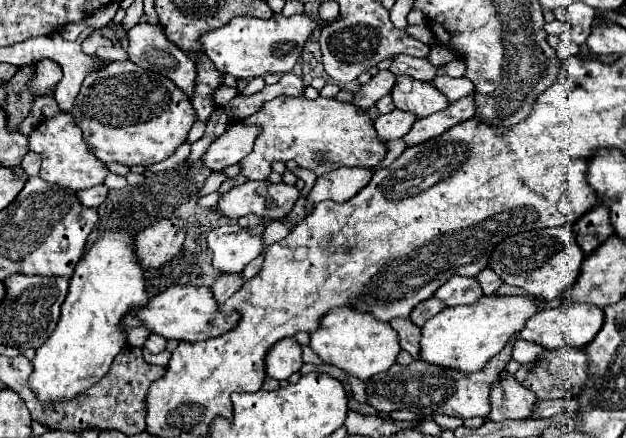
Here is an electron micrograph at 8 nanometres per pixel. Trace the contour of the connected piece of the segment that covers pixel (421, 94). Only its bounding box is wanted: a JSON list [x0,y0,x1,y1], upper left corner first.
[391,76,449,118]

